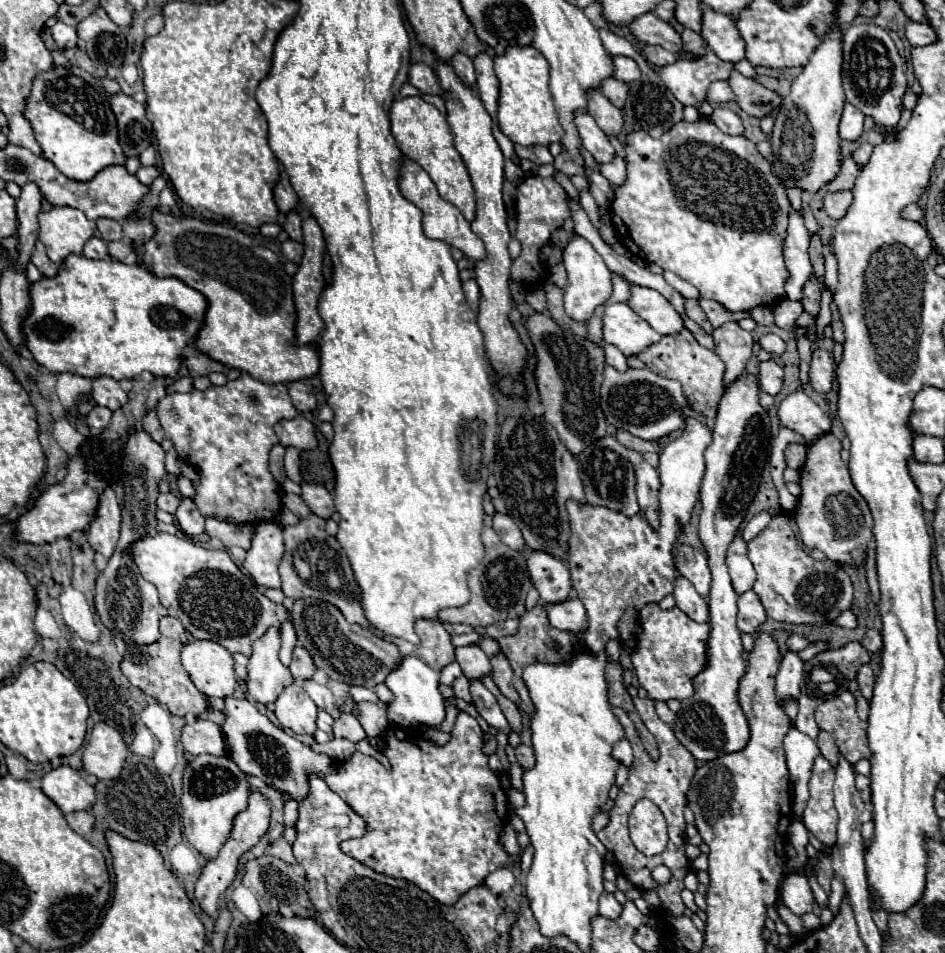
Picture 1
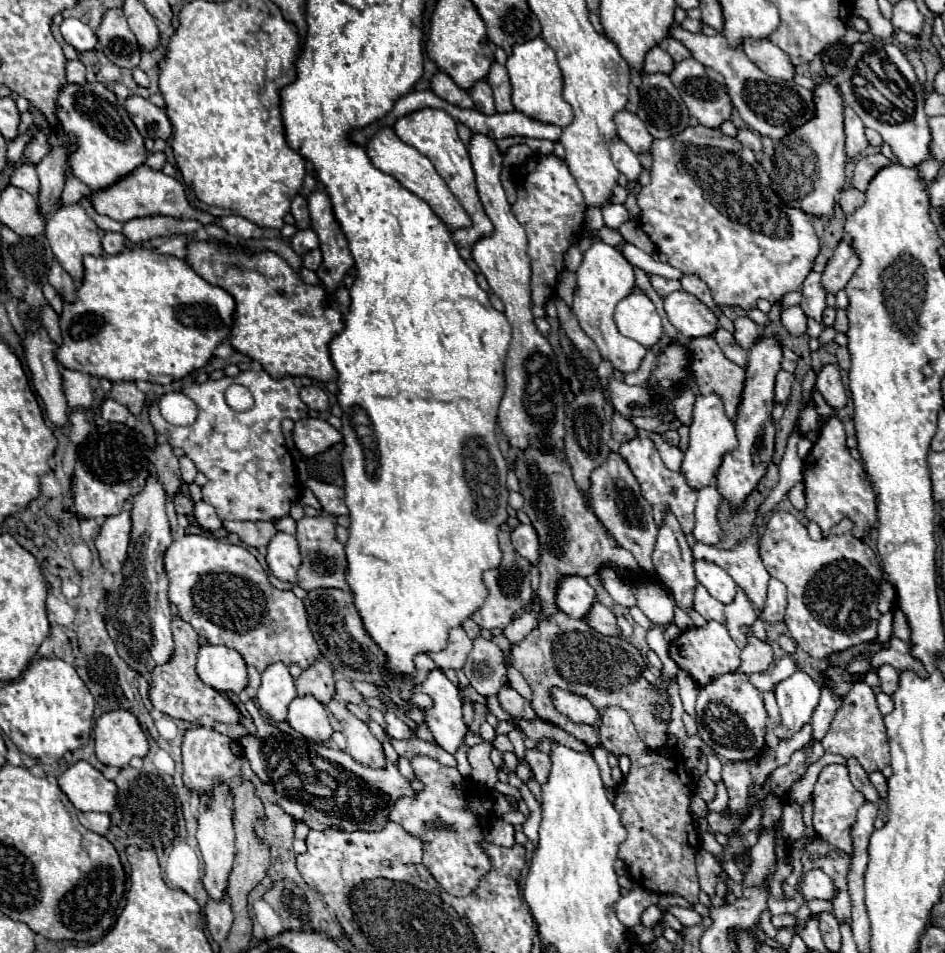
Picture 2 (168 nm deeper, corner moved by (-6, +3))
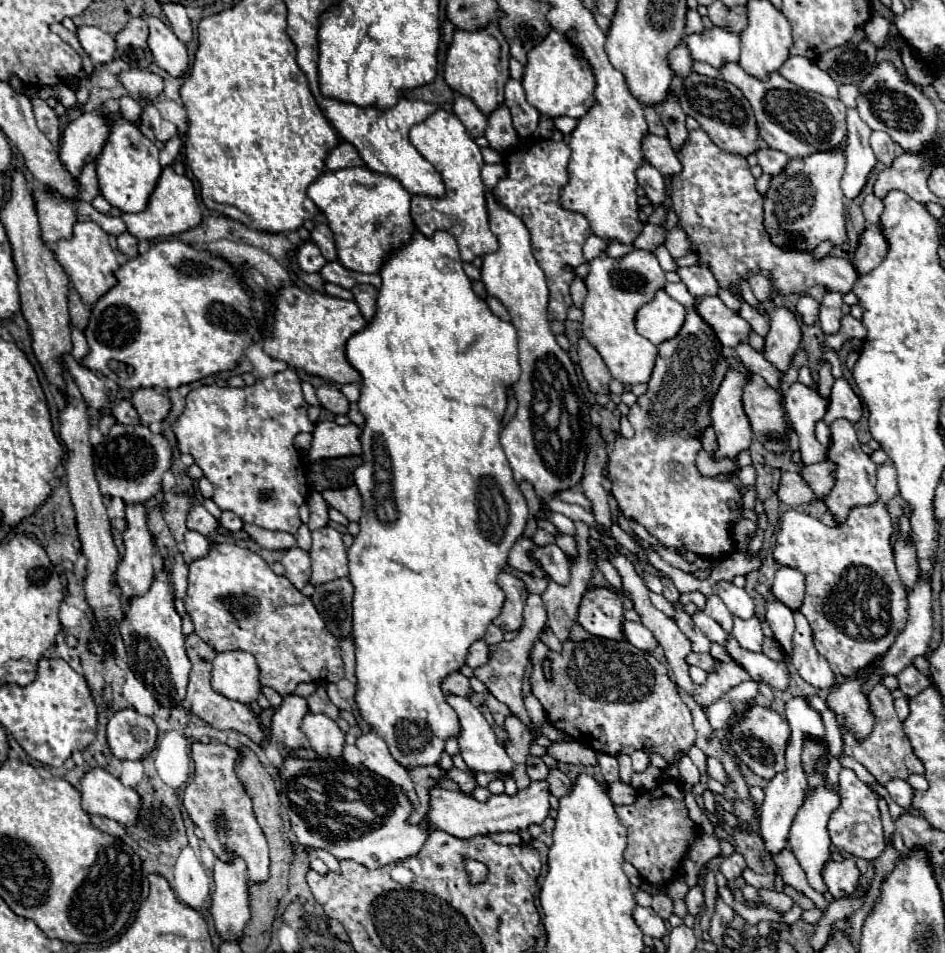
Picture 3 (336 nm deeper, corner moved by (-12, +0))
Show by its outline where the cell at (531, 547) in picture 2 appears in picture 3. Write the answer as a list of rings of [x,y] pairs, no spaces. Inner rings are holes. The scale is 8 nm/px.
[[[558,545],[540,547],[532,551],[532,555],[542,563],[542,569],[550,575],[552,581],[556,581],[558,585],[570,583],[570,561]]]

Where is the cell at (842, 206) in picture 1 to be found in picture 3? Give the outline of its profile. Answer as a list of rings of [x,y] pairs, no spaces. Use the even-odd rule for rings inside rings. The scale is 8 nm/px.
[[[868,195],[862,203],[862,211],[864,211],[864,217],[868,221],[868,225],[878,225],[880,223],[880,215],[884,211],[884,201],[876,195]]]

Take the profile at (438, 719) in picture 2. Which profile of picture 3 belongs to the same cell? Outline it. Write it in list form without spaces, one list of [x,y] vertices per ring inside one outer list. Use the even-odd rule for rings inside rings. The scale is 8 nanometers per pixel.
[[[448,695],[448,703],[458,713],[458,719],[460,719],[462,731],[460,731],[460,737],[458,737],[458,745],[460,745],[460,755],[464,757],[466,765],[476,773],[504,773],[504,775],[510,777],[514,773],[516,763],[506,755],[502,743],[498,743],[496,733],[492,731],[492,727],[484,719],[484,715],[466,697]]]

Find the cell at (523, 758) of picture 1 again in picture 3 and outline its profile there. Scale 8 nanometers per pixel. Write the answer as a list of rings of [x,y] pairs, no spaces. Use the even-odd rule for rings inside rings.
[[[550,769],[550,775],[546,781],[550,783],[550,793],[556,799],[560,799],[572,791],[572,781],[560,769]]]

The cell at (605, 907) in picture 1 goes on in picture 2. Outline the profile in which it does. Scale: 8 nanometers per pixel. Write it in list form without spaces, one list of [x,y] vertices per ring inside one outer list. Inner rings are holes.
[[[632,888],[626,896],[620,896],[614,910],[616,910],[616,916],[618,920],[632,928],[636,924],[640,924],[640,914],[652,906],[652,904],[658,904],[658,894],[654,892],[648,892],[646,888]]]

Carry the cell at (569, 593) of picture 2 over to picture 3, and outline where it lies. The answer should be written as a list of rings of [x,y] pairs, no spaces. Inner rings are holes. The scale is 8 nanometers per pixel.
[[[604,587],[586,591],[578,613],[578,623],[594,637],[614,639],[614,641],[626,639],[622,629],[624,605],[616,593]]]

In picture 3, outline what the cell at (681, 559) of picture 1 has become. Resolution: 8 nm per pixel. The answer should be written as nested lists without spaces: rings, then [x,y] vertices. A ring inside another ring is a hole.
[[[720,581],[716,583],[716,593],[726,603],[726,607],[734,617],[740,617],[740,619],[754,617],[754,601],[748,597],[744,589],[736,587],[730,581]]]

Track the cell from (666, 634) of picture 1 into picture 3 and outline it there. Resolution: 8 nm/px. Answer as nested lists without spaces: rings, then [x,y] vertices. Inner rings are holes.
[[[730,635],[728,637],[728,645],[726,645],[728,653],[748,671],[748,675],[754,681],[762,681],[774,689],[786,691],[788,683],[790,683],[790,671],[786,661],[774,661],[770,657],[766,657],[764,653],[752,653],[742,649],[736,639]]]

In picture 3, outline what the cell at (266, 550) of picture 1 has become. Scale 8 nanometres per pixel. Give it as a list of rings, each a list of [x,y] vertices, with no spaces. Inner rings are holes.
[[[292,547],[288,551],[284,551],[284,557],[280,559],[280,563],[286,569],[286,579],[296,587],[302,589],[306,585],[306,581],[310,579],[310,561],[308,561],[308,553],[302,551],[300,547]]]

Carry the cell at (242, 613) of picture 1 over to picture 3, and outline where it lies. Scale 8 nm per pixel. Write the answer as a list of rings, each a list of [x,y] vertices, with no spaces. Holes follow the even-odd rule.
[[[214,543],[210,555],[192,561],[188,567],[188,593],[186,611],[194,623],[194,633],[208,643],[214,651],[246,651],[252,653],[262,671],[262,685],[272,687],[282,697],[294,693],[298,683],[332,681],[338,683],[344,677],[344,663],[340,655],[338,639],[328,631],[324,619],[316,611],[310,597],[300,593],[286,577],[276,575],[268,563],[252,553],[230,543]]]

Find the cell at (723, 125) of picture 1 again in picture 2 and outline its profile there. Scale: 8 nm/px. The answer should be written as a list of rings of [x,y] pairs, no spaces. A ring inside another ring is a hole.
[[[738,128],[738,136],[736,136],[744,146],[748,146],[750,150],[754,150],[754,152],[758,152],[758,150],[762,150],[762,142],[760,142],[760,136],[754,132],[754,130],[750,130],[750,128]]]

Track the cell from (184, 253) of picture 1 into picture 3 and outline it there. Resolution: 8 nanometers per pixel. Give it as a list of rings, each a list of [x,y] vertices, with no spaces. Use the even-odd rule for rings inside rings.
[[[290,285],[280,289],[280,295],[274,297],[274,303],[272,339],[264,341],[264,351],[272,359],[286,361],[296,369],[304,369],[310,375],[340,385],[362,381],[360,373],[346,359],[346,341],[368,325],[354,301],[336,299],[318,291],[306,293],[298,285]]]

